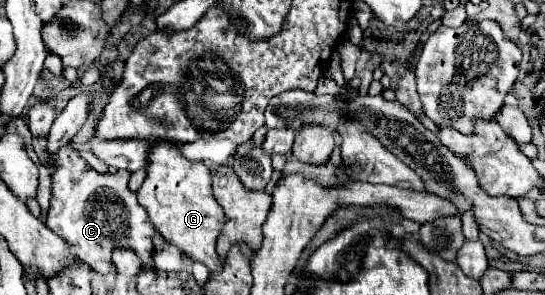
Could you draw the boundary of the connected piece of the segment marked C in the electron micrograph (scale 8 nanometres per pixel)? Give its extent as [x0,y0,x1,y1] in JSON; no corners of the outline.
[47,142,155,278]

